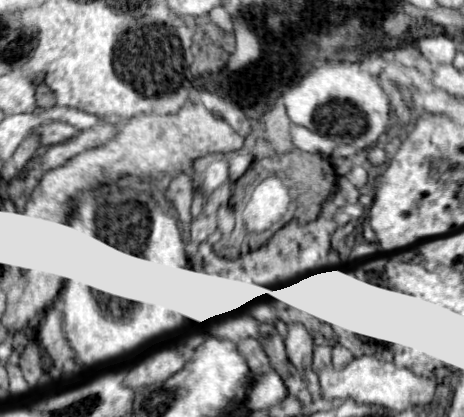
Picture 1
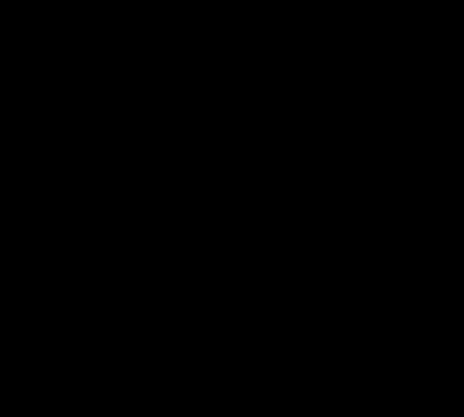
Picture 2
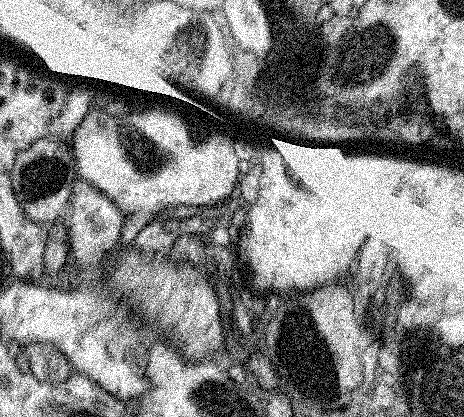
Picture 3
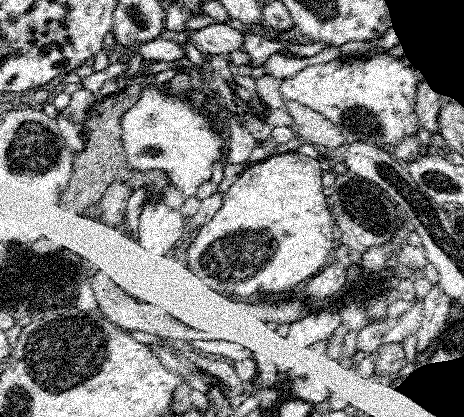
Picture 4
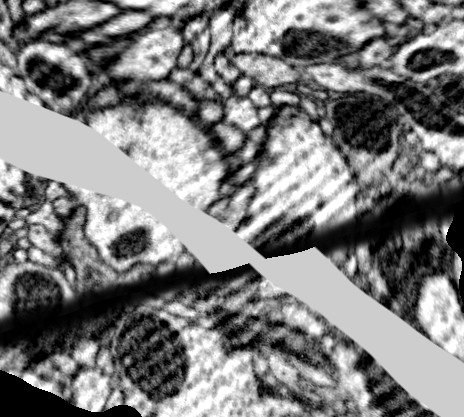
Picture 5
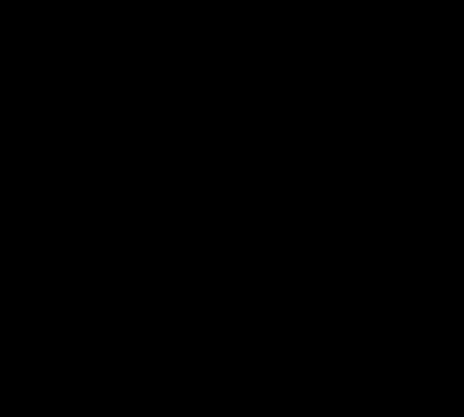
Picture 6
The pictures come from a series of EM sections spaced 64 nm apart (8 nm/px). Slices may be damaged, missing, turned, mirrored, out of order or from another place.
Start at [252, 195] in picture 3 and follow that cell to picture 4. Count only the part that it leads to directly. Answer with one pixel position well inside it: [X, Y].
[207, 208]

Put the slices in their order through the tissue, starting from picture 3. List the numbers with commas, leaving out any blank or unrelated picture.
3, 5, 4, 1

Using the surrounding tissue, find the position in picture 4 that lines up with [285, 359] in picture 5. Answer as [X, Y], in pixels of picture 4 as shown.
[207, 399]

